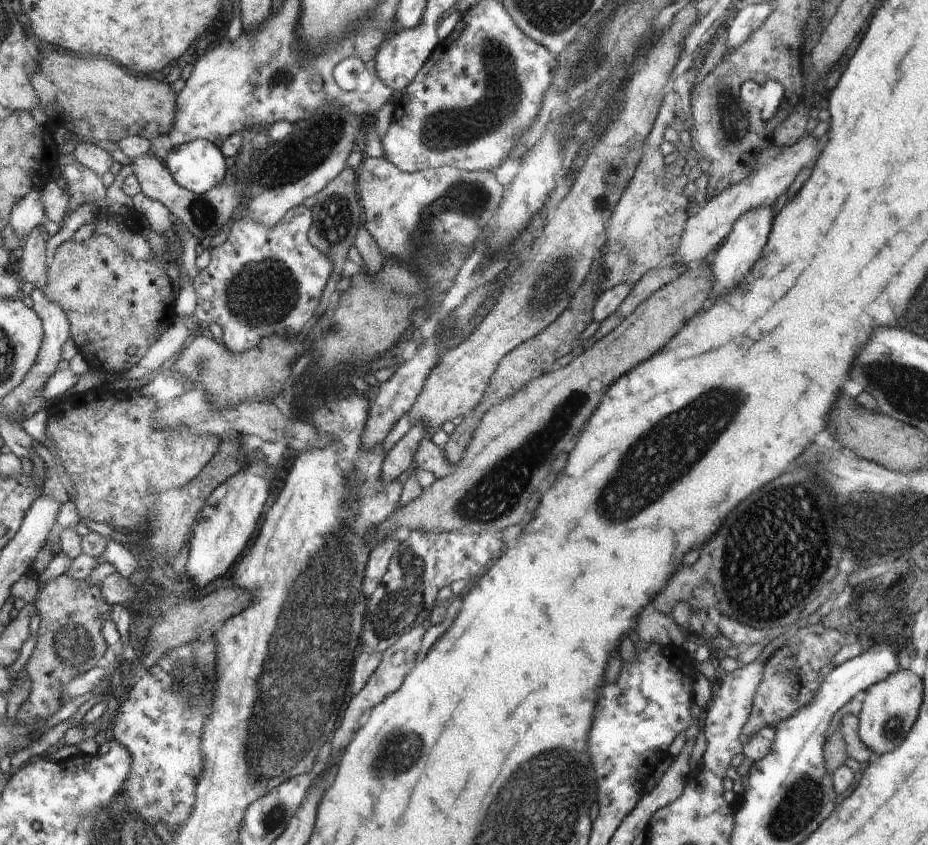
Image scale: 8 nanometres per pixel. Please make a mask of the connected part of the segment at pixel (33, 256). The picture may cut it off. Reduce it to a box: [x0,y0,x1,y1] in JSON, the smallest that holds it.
[17,226,48,289]

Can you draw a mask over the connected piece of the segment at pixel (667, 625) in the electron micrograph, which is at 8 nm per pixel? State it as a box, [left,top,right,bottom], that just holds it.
[634,601,687,647]

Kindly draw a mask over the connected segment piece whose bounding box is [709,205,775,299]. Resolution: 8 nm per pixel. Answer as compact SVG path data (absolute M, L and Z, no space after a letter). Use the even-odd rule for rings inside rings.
M760 205L758 208L749 210L738 217L730 234L717 248L716 255L709 263L715 278L712 298L717 299L721 295L725 295L731 288L739 285L739 282L747 275L747 272L751 271L751 268L760 258L762 249L768 240L774 217L774 206L772 205Z

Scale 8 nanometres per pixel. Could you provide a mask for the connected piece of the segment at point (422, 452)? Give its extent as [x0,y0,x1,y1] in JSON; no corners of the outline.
[414,435,454,479]

